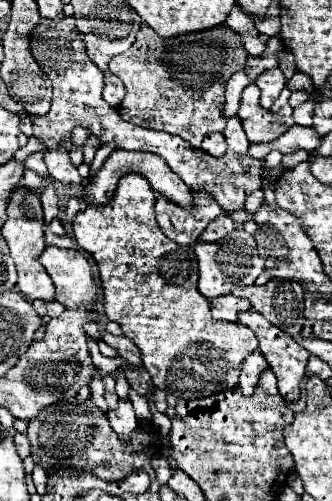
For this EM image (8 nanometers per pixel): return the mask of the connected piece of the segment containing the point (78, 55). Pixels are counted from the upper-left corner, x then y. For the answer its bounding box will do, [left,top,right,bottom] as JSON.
[32,18,260,212]

